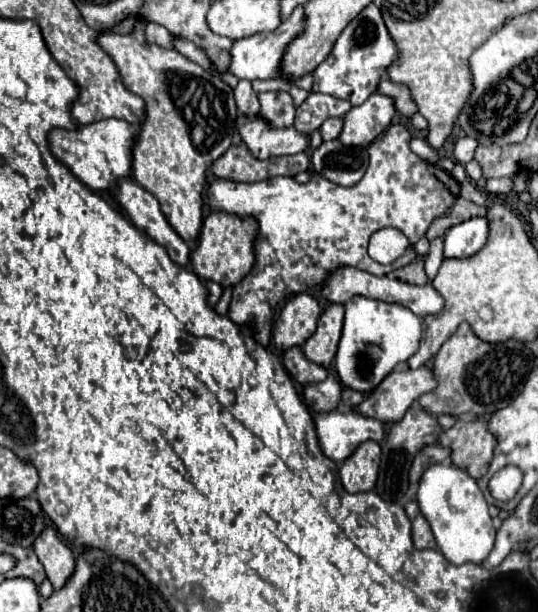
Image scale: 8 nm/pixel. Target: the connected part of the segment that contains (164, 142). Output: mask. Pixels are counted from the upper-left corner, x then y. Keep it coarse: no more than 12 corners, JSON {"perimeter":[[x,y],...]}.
{"perimeter":[[99,33],[145,101],[133,179],[183,239],[231,145],[233,89],[173,49]]}

